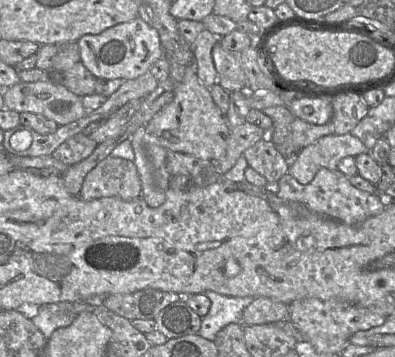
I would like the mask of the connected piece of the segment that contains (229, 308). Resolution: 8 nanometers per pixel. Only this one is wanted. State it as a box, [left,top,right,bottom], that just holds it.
[198,291,252,341]

